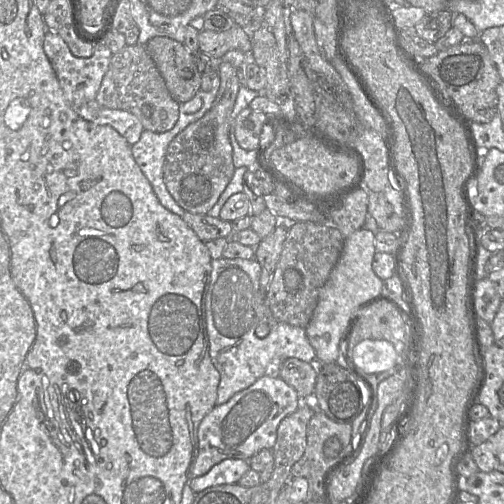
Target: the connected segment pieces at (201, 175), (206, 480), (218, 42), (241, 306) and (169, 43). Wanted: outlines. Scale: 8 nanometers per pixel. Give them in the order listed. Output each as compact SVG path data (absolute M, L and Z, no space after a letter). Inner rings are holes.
M222 62L218 68L220 87L212 108L199 120L189 124L168 145L164 162L163 180L167 190L176 203L185 211L193 214L207 214L216 204L233 177L233 148L229 139L230 115L240 89L237 68L228 62Z
M225 459L214 465L206 474L189 480L188 485L196 493L223 484L238 484L250 469L248 461Z
M236 24L223 32L199 31L198 44L200 51L216 59L221 59L230 50L239 50L251 57L250 37Z
M221 257L212 259L211 265L212 270L205 301L205 311L209 353L214 366L220 373L217 405L227 402L236 393L250 387L260 377L268 373L275 373L272 370L274 365L280 365L286 358L297 358L312 366L317 366L318 369L320 368L322 364L316 358L315 350L308 341L305 328L279 322L274 318L266 304L266 293L264 296L261 291L261 266L255 258L229 259ZM260 323L266 323L269 326L269 334L264 338L259 338L255 334L255 330Z
M155 36L145 49L154 61L171 96L178 103L191 100L200 90L202 75L194 55L176 40Z

